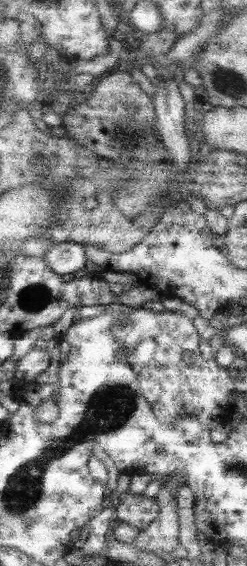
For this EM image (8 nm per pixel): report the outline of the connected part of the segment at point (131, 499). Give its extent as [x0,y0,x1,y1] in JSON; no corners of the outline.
[116,491,161,532]

